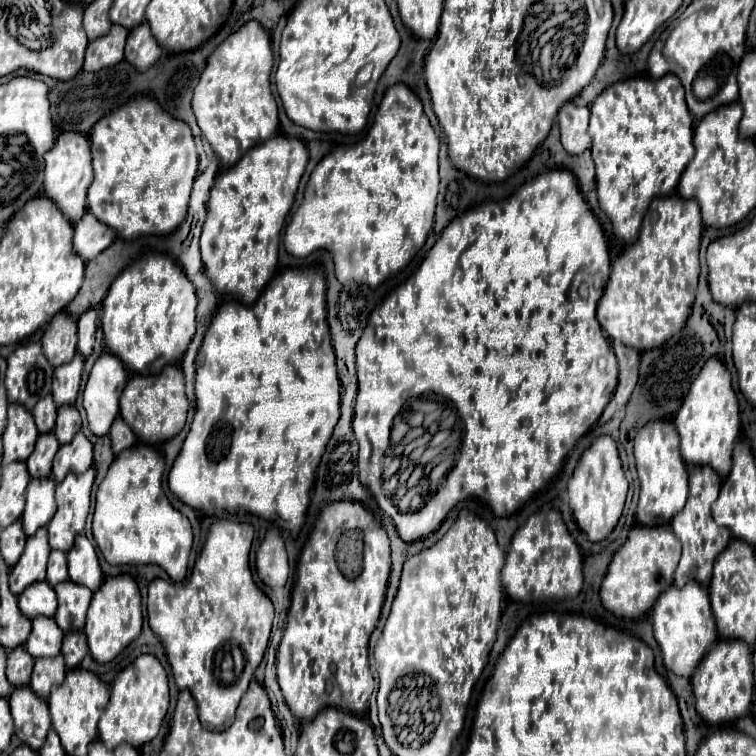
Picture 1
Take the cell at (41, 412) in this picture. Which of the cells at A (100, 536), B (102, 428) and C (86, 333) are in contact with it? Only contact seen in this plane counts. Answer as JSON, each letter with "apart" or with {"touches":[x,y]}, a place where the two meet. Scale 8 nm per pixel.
{"A":"apart","B":"apart","C":"apart"}

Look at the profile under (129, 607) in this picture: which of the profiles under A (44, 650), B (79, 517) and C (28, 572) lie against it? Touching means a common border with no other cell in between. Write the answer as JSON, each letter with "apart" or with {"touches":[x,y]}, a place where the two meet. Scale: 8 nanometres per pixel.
{"A":"apart","B":"apart","C":"apart"}

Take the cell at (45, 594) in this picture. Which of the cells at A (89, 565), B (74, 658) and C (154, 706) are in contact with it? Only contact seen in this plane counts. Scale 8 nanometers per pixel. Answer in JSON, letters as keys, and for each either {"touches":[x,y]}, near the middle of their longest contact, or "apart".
{"A":"apart","B":"apart","C":"apart"}

